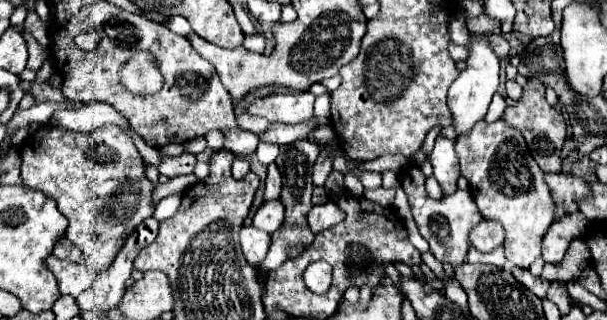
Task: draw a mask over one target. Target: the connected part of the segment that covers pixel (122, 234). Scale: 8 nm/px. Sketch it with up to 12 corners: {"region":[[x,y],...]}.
{"region":[[57,121],[17,149],[95,273],[151,217],[119,125]]}

